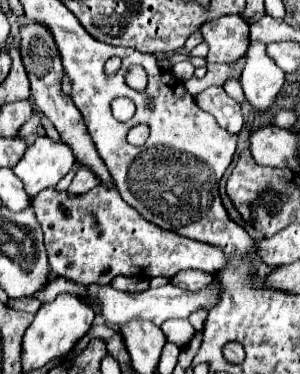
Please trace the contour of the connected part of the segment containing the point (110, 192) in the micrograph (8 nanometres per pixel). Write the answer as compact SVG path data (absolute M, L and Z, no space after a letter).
M98 184L84 194L68 194L66 190L60 192L50 186L32 198L32 208L44 232L52 272L82 286L110 284L118 274L172 278L180 270L188 268L216 274L226 264L226 256L220 248L184 238L148 222L140 212L124 202L114 186L108 188L106 184Z

